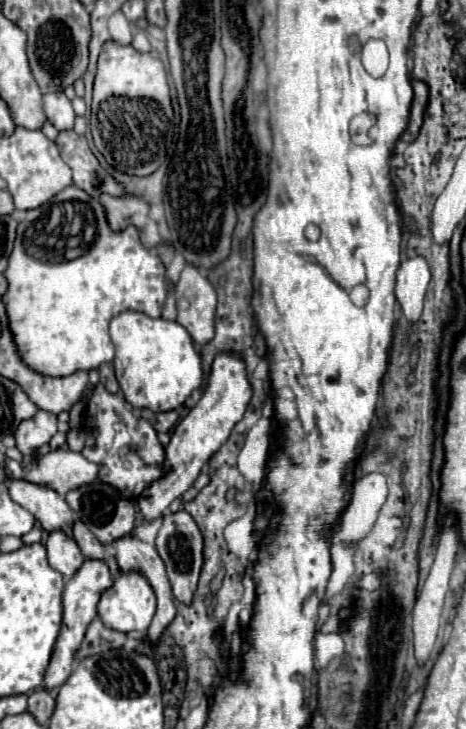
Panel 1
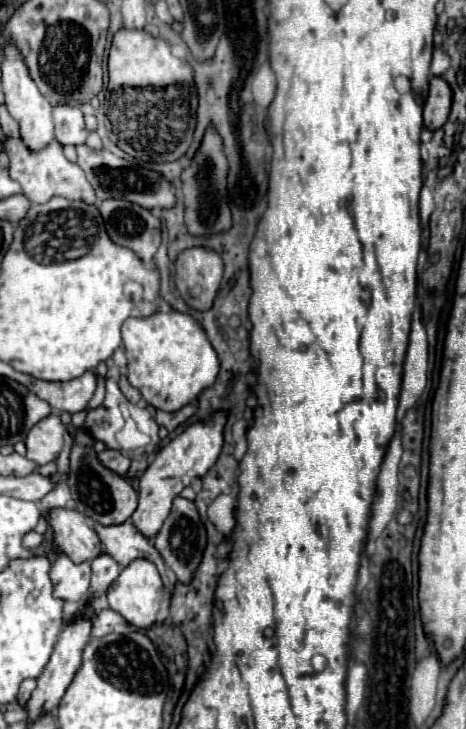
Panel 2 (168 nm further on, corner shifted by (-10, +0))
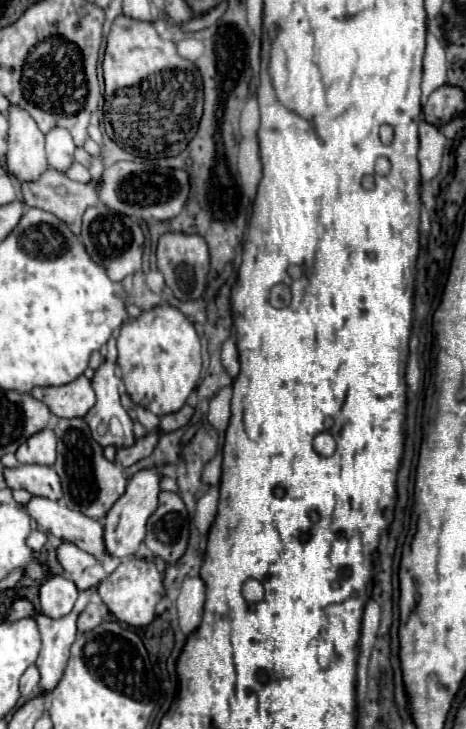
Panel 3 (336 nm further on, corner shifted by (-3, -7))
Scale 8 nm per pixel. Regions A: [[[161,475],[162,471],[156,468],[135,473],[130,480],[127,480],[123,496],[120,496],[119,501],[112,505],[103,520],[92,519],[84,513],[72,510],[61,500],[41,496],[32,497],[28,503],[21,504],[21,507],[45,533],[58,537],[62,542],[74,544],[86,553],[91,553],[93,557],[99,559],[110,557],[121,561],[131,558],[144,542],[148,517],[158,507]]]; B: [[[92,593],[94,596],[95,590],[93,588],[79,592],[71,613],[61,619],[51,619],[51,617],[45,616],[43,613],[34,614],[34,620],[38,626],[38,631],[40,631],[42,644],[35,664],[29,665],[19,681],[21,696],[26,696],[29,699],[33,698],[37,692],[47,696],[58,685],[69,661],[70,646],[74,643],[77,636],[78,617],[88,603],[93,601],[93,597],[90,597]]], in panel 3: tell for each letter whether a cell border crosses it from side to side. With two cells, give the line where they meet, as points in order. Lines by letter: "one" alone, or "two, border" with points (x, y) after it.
A: two, border (103, 520), (102, 538), (108, 556)
B: two, border (35, 664), (39, 674), (38, 691)

